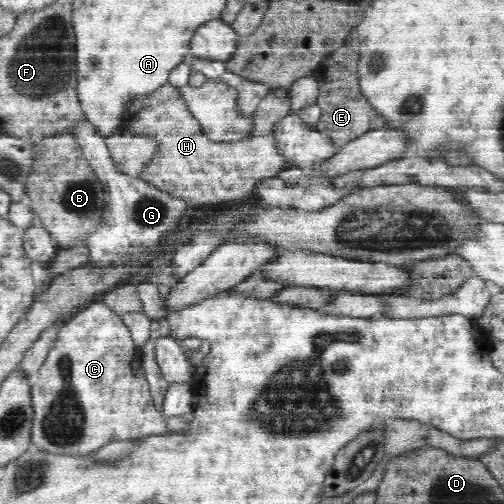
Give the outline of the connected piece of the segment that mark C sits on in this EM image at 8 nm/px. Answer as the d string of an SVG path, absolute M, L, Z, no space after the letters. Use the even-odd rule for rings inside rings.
M101 298L86 304L72 315L58 338L40 367L31 390L35 409L31 442L39 450L72 455L94 453L116 441L136 440L166 432L168 416L155 405L147 377L144 376L140 348L132 338L131 328L116 310L108 307Z

